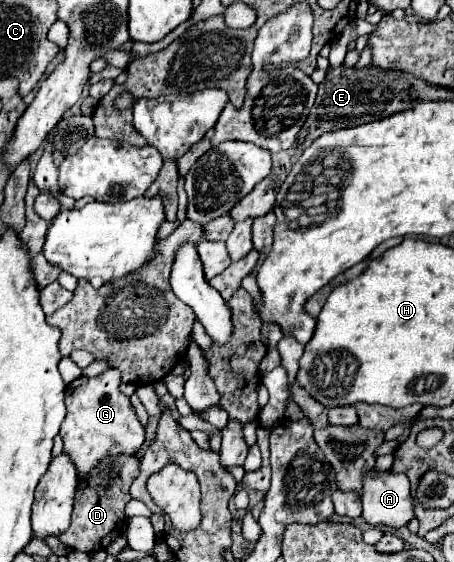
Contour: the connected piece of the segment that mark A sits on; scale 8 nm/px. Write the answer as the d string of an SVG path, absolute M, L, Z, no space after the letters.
M367 472L363 482L363 518L369 526L407 526L413 518L411 484L405 474Z

